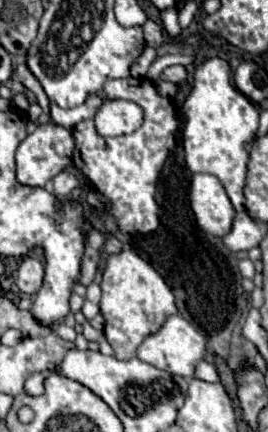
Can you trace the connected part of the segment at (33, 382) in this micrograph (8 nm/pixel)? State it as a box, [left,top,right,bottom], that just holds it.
[25,372,49,396]

